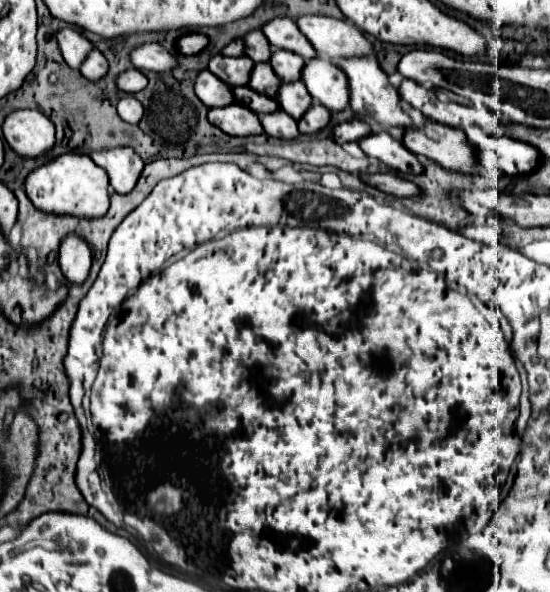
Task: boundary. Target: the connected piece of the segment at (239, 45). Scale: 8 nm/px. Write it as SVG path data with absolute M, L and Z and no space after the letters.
M243 39L231 41L221 53L227 55L227 57L243 57L243 55L245 55L245 41L243 41Z

